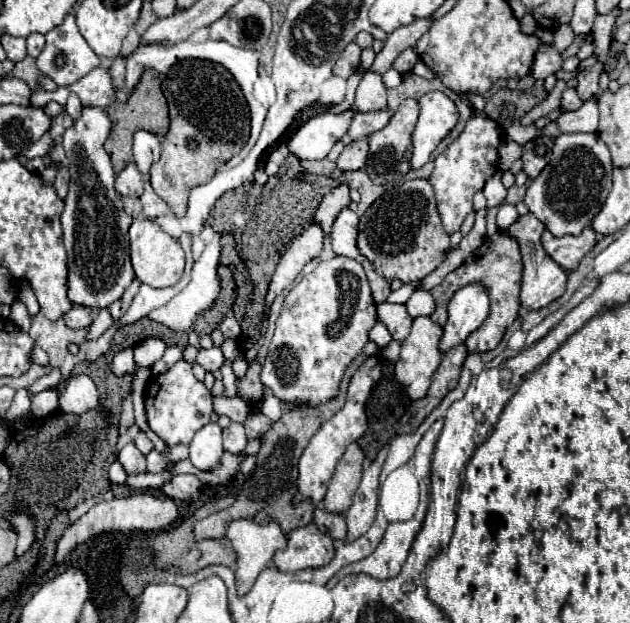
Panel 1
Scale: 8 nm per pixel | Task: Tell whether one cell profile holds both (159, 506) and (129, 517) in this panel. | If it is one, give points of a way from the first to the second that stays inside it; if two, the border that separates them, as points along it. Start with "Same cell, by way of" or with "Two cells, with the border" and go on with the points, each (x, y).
Same cell, by way of (144, 516)

